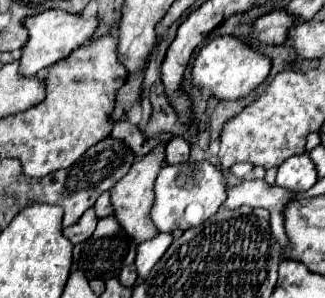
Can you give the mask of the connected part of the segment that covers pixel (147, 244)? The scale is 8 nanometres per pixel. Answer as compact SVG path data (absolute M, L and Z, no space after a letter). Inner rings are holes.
M157 233L153 239L147 239L143 241L139 247L137 247L137 259L135 259L135 265L137 265L137 271L139 271L139 277L145 279L149 275L149 271L153 269L153 265L163 257L163 253L169 249L173 241L173 235L171 233Z

